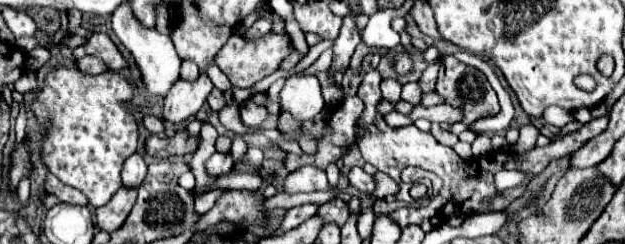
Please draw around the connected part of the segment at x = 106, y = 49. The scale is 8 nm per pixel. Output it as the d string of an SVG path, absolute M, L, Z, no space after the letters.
M95 32L91 38L87 38L87 44L85 44L85 46L73 50L73 58L75 58L75 60L79 60L79 58L83 58L83 56L87 56L87 54L101 58L101 60L103 60L111 70L115 70L115 72L127 68L125 58L123 58L121 52L117 50L117 46L111 42L111 38L109 38L107 34L103 34L103 32Z

